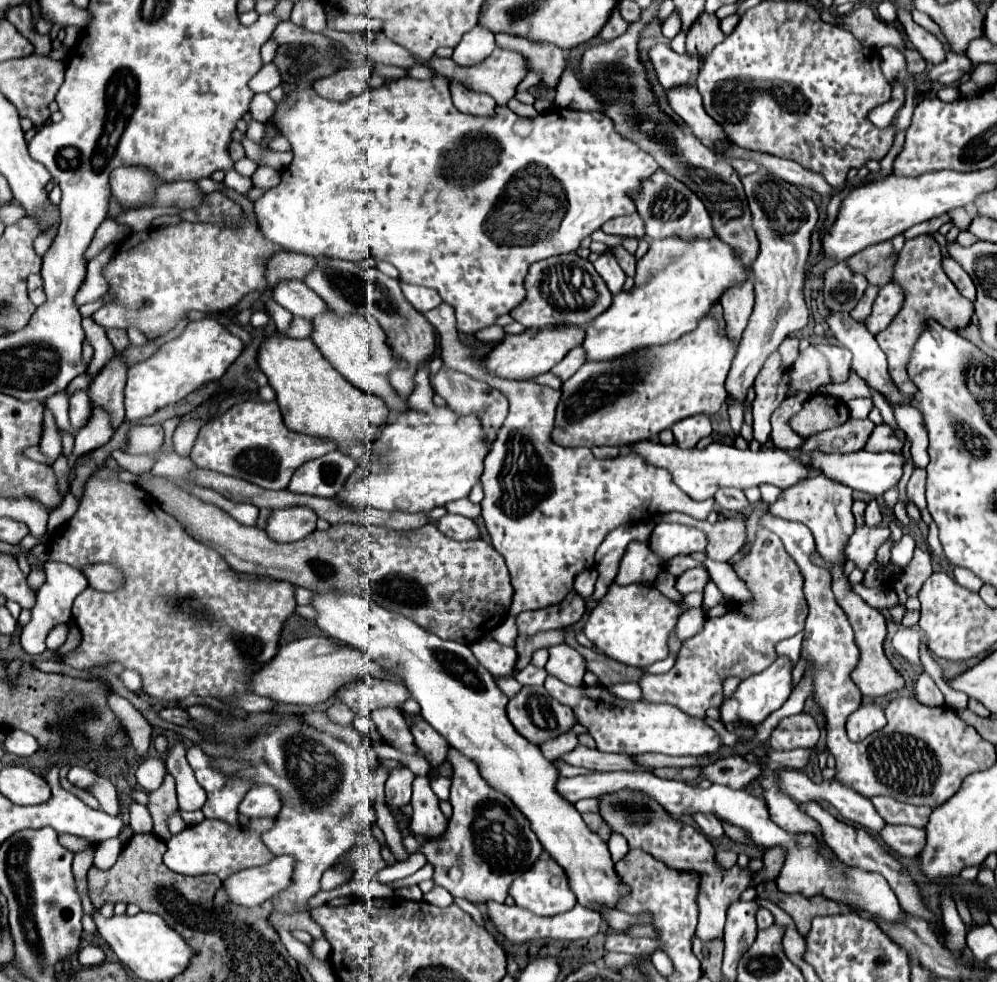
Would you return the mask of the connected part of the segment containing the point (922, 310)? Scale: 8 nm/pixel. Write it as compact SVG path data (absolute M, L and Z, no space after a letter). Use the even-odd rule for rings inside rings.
M920 235L904 243L898 261L894 265L892 281L904 289L904 303L902 309L896 313L896 317L890 321L890 325L876 335L876 341L888 357L888 371L892 383L896 387L914 387L914 383L906 375L906 363L908 363L910 347L914 345L914 339L918 339L918 331L922 331L926 319L934 317L950 329L960 329L968 325L968 321L972 319L974 307L970 301L966 301L964 295L960 295L956 285L946 277L942 269L940 245L932 235Z

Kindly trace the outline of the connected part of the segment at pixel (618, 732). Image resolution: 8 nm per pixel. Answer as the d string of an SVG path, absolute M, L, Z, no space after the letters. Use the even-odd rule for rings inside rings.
M546 677L546 691L560 703L574 711L576 723L588 729L596 741L596 749L606 753L664 753L664 755L704 755L714 753L722 745L714 729L710 729L702 719L692 717L668 703L648 703L648 701L626 701L616 697L604 685L580 685L572 687L556 677Z

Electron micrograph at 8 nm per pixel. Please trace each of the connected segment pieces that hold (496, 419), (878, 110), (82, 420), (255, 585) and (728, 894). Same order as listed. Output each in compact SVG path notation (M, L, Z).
M442 367L438 371L438 375L434 375L430 379L434 391L444 397L446 405L456 413L456 415L476 415L480 421L482 421L482 427L484 427L484 439L488 445L492 445L492 441L496 439L496 433L498 429L502 427L506 415L508 415L508 403L506 403L506 397L490 387L488 383L484 381L476 381L464 373L458 373L458 371L450 371L448 367Z
M892 83L892 95L890 95L890 99L888 99L886 103L874 107L874 109L868 113L868 119L870 119L878 129L888 127L888 125L894 121L896 113L900 111L900 107L904 105L904 99L906 99L906 89L904 89L904 85Z
M78 391L74 397L70 397L70 423L76 431L80 431L82 427L86 427L90 417L92 417L92 407L88 391Z
M108 467L90 477L76 515L52 535L48 553L52 561L62 561L76 569L98 561L114 563L126 575L122 591L102 595L86 589L76 597L72 617L78 617L82 643L66 655L66 663L76 669L88 669L98 663L120 661L126 669L136 669L142 675L144 691L166 705L188 695L226 699L250 693L246 691L246 675L274 657L282 623L296 607L294 585L276 579L252 581L240 577L218 551L190 539L182 525L162 511L150 493L134 483L118 481L118 475Z
M618 791L614 795L604 795L598 799L600 803L600 815L610 825L614 833L620 833L626 837L630 849L642 849L650 853L652 857L660 859L668 867L674 869L694 869L700 875L700 887L698 887L698 927L696 935L700 939L716 939L722 937L722 927L726 921L726 907L738 899L738 895L748 889L756 887L762 881L774 881L778 877L778 867L782 867L782 851L772 851L770 859L764 861L764 869L758 873L744 873L742 867L734 865L730 869L722 869L714 861L714 847L712 843L692 825L682 823L680 819L674 819L668 815L668 811L656 803L652 797L638 793L638 791Z

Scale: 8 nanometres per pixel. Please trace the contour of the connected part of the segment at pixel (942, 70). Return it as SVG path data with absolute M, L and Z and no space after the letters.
M948 53L946 61L928 69L928 79L942 85L952 85L960 81L962 75L970 75L974 71L974 63L966 55Z

